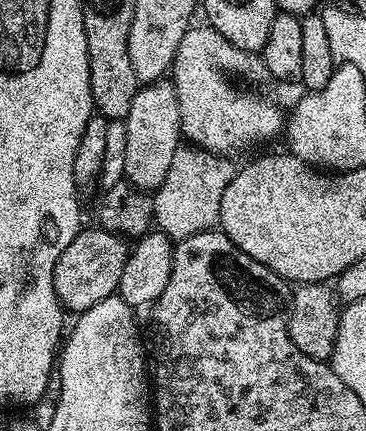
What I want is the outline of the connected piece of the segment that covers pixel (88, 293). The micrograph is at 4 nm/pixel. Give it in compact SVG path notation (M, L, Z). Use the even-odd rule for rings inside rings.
M100 225L86 226L63 249L59 261L53 270L55 293L66 312L80 313L99 305L107 297L118 294L119 277L123 277L123 265L127 265L130 244L113 231L106 231Z

